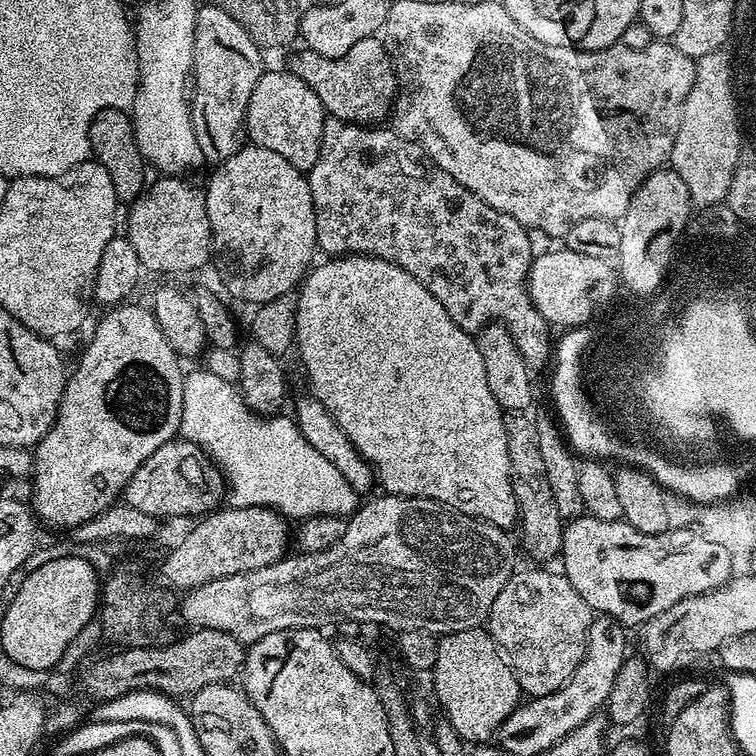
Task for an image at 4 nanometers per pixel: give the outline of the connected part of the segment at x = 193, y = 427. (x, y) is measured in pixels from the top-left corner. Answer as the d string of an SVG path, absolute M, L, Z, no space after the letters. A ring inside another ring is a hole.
M206 370L199 371L189 371L184 378L179 435L187 443L195 444L201 453L208 455L209 452L220 463L219 471L226 481L226 500L231 507L270 508L294 522L318 515L351 517L358 507L358 494L342 478L340 471L326 462L326 458L322 458L322 454L318 454L318 450L314 450L310 442L306 442L291 415L277 414L261 418L244 405L237 385L222 382L222 378L217 378Z

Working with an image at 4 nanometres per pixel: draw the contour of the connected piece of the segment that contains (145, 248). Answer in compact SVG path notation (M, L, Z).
M164 174L145 187L138 199L131 201L128 212L128 229L126 235L138 253L142 266L151 272L192 272L200 268L204 263L213 259L212 231L210 230L210 218L206 214L206 202L204 193L180 174Z

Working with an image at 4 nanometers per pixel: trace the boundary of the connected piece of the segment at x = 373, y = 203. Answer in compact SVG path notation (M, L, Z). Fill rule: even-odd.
M325 119L324 137L318 154L318 162L314 162L314 166L306 174L310 194L314 202L317 249L328 258L337 256L373 256L406 270L406 274L414 274L414 278L418 278L418 282L422 282L422 286L426 286L426 290L430 290L430 294L434 294L434 298L438 298L438 302L442 302L446 314L450 314L452 321L462 331L477 334L488 324L494 322L502 324L509 332L510 338L513 339L514 346L521 352L526 368L529 370L535 370L535 368L547 369L553 359L554 336L548 333L550 325L548 321L542 318L542 314L534 306L532 296L528 292L528 271L531 270L533 262L527 237L528 229L523 228L514 218L510 218L510 214L506 214L502 210L494 210L486 201L480 199L476 193L466 190L466 186L462 186L462 182L458 182L450 174L446 174L446 170L442 170L435 162L429 160L427 155L415 143L405 140L399 131L392 129L391 132L390 129L384 127L388 126L365 126L362 124L349 124L347 120Z

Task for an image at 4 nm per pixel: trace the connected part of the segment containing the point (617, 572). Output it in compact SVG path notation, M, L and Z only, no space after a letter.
M587 514L577 516L576 519L569 519L564 526L564 537L562 538L559 559L561 561L564 560L564 565L562 565L564 577L568 579L570 586L574 586L574 590L578 590L578 594L588 603L593 613L609 616L617 624L623 624L625 629L633 630L632 628L640 628L655 618L655 616L662 614L663 611L670 610L675 603L682 602L683 599L688 599L691 596L702 596L707 594L707 592L713 592L716 588L723 587L733 577L732 572L728 568L729 557L725 556L724 549L718 548L717 543L710 542L709 538L695 527L670 527L667 532L651 536L650 534L640 533L634 526L625 523L623 519L614 518L611 519L614 520L612 522L606 520L609 519L601 518L600 516L589 516Z

